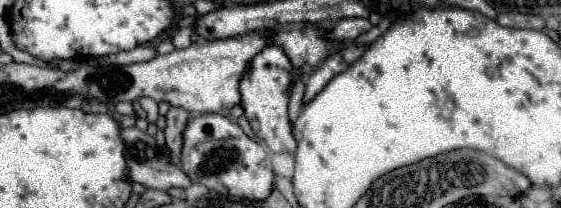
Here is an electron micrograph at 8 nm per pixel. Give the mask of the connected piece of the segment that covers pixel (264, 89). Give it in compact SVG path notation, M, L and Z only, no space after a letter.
M268 44L254 60L250 70L240 82L240 94L242 94L242 106L246 112L246 118L252 126L252 130L258 134L260 142L268 146L272 152L280 150L296 150L296 140L292 136L292 126L288 120L288 98L292 88L292 64L288 56L274 44Z

